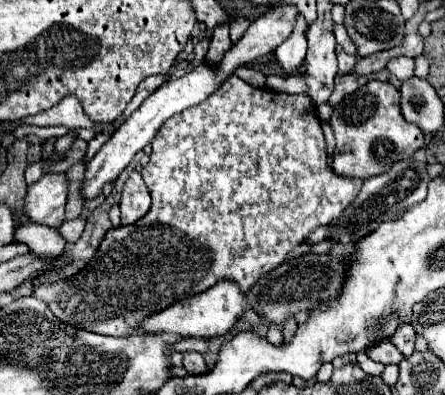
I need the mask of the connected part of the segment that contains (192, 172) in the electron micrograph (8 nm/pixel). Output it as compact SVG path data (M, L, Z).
M236 75L226 77L226 81L206 101L172 115L158 129L158 135L152 139L152 155L150 155L148 165L142 169L142 177L144 177L144 181L150 189L150 195L152 195L152 207L150 207L148 215L142 217L140 221L136 221L134 225L110 229L106 233L104 241L100 243L94 259L78 275L74 275L66 281L52 283L52 285L38 285L36 287L34 297L48 303L48 307L54 309L58 319L64 319L64 323L70 323L74 327L82 327L82 329L88 329L88 331L94 331L100 335L126 337L126 335L138 333L138 323L142 319L146 319L146 315L162 311L168 305L176 303L178 299L198 295L222 279L236 283L240 287L240 291L246 295L266 273L270 273L274 267L278 267L284 261L284 257L288 255L288 251L298 247L308 233L312 233L316 227L330 223L336 215L340 215L350 205L350 201L354 201L354 195L358 195L358 191L362 187L362 179L348 179L348 177L334 175L334 171L330 171L330 167L326 163L326 139L322 133L320 121L316 117L314 103L306 95L290 95L290 93L278 93L278 91L270 91L270 89L250 87L248 83L238 79Z

